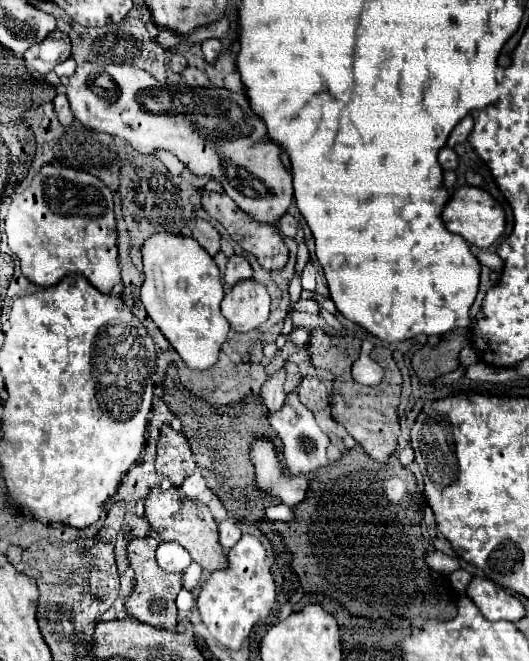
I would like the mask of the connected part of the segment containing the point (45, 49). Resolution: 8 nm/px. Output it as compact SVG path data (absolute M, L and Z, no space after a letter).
M51 32L51 36L47 36L47 40L33 44L25 54L25 62L29 68L37 70L39 74L47 74L51 72L59 62L67 60L71 56L71 42L69 36L65 32Z

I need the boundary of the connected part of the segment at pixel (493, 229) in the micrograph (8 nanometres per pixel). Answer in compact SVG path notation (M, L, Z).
M460 186L456 189L441 214L449 232L463 236L469 244L477 248L489 248L505 230L505 214L503 208L493 200L491 194L473 186Z

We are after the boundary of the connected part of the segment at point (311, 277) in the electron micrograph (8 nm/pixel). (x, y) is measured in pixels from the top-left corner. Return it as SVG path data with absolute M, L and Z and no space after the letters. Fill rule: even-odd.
M307 260L307 264L305 264L301 280L303 280L305 290L315 290L315 266L313 266L311 260Z

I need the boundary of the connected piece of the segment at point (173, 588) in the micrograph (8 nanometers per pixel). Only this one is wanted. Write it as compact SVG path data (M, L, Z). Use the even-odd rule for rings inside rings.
M151 536L135 538L129 542L127 556L129 556L131 568L135 570L135 588L133 588L133 594L129 596L125 608L131 618L135 618L143 624L163 628L163 630L173 630L177 626L175 598L177 598L179 590L183 588L183 576L181 574L167 574L165 570L161 570L155 562L155 548L157 548L157 540Z

